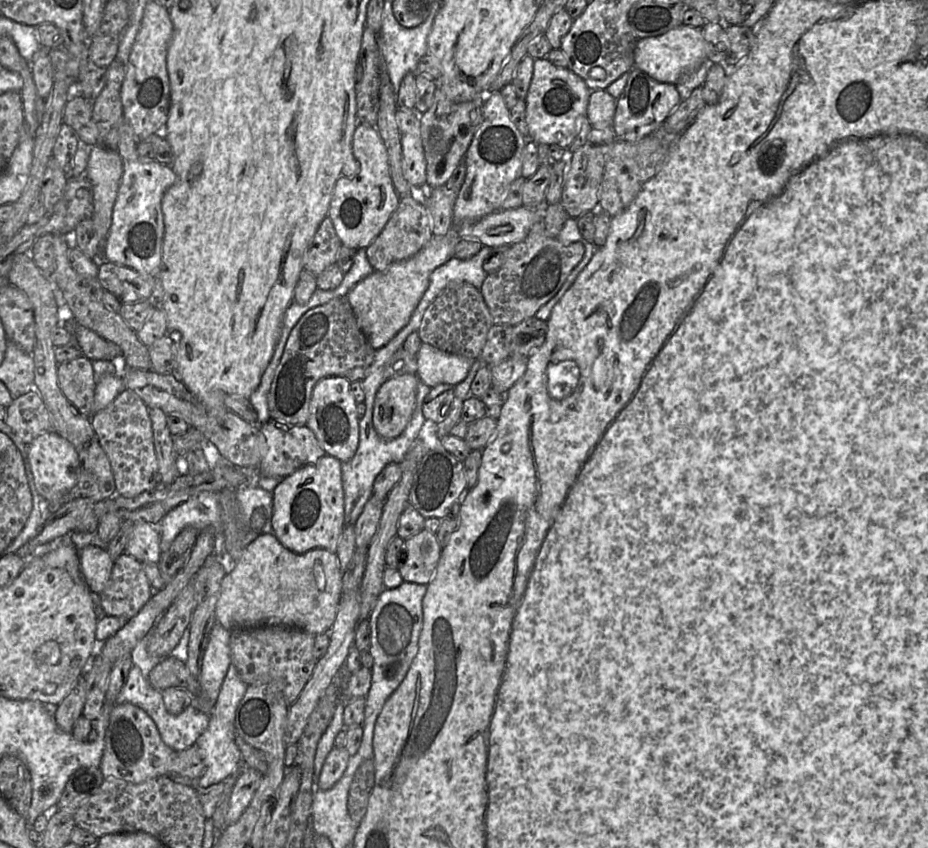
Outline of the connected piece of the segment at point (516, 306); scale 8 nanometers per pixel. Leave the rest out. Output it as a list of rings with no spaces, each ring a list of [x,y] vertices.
[[[544,221],[534,223],[523,241],[508,247],[503,264],[497,271],[487,275],[481,286],[480,291],[494,324],[514,326],[535,316],[538,310],[559,291],[573,268],[582,259],[583,254],[584,247],[581,243],[574,242],[565,245],[557,238],[546,235]]]

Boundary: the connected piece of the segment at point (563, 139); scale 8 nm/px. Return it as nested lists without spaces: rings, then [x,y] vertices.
[[[547,58],[534,59],[533,76],[525,100],[529,135],[536,144],[569,148],[576,136],[579,118],[587,116],[590,89],[568,68],[553,65]]]

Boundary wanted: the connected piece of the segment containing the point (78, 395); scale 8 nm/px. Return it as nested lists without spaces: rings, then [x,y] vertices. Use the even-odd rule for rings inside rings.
[[[80,357],[58,364],[58,382],[62,393],[80,414],[91,419],[96,376],[90,359]]]

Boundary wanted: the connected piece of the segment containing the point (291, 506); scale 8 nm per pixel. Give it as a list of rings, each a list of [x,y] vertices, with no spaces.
[[[323,456],[316,463],[296,470],[276,486],[272,493],[272,533],[286,549],[304,554],[322,548],[336,554],[345,526],[341,471],[338,459]]]

